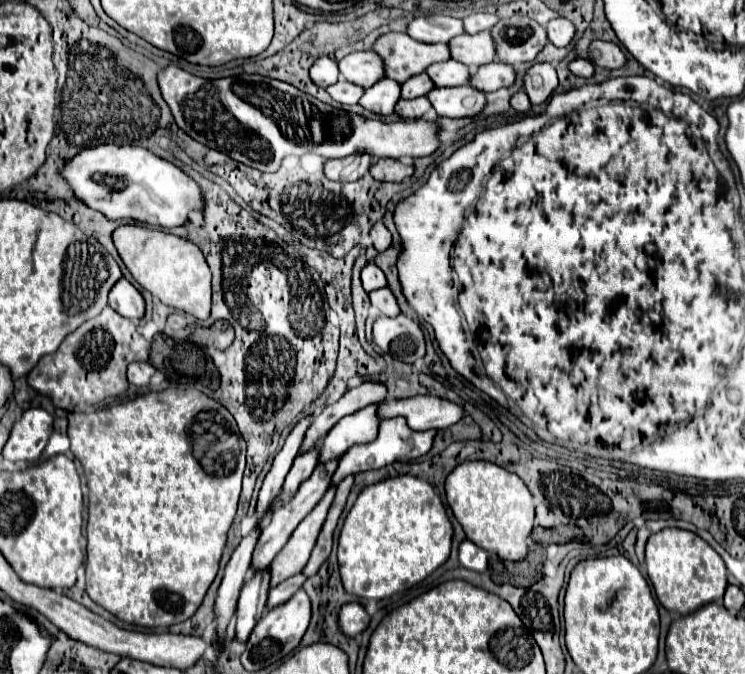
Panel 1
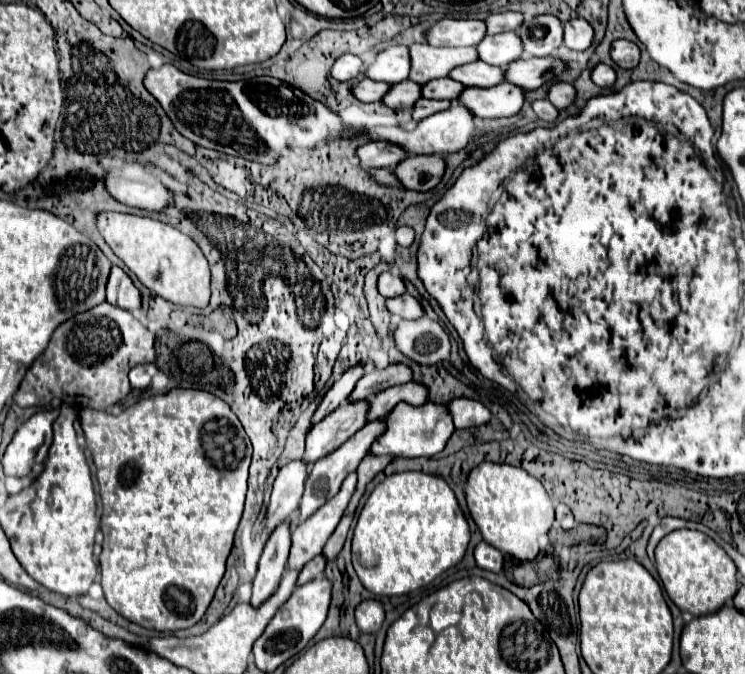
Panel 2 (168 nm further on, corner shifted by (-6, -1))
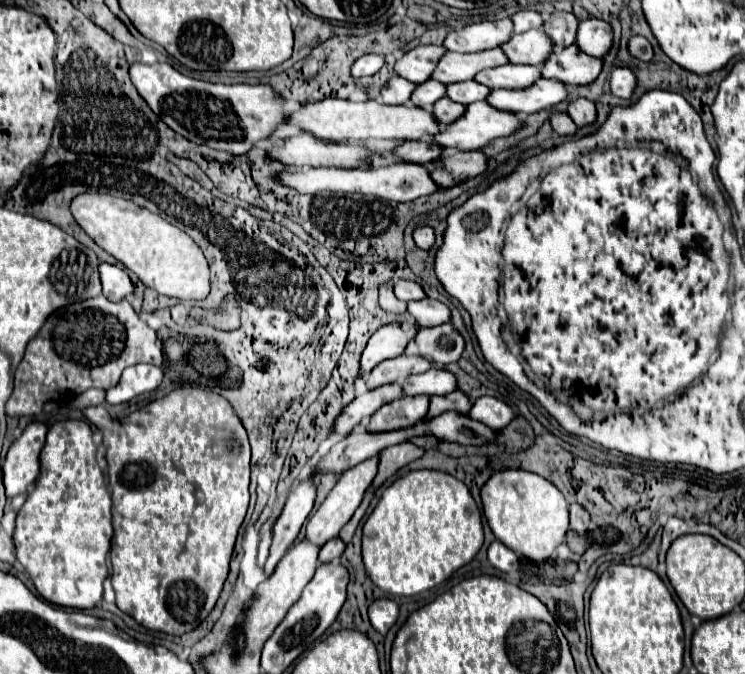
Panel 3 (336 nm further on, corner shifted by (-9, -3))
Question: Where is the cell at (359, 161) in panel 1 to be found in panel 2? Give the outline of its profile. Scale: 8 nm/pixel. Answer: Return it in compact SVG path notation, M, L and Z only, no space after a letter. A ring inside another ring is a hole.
M370 141L358 147L358 157L366 167L396 167L408 153L392 141Z

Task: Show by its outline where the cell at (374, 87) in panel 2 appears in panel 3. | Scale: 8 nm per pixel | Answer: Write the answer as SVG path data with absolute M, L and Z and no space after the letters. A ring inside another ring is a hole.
M393 75L385 87L381 89L381 101L387 103L387 105L401 105L401 103L407 103L409 97L411 97L411 91L415 89L417 85L403 79L403 77L397 77Z

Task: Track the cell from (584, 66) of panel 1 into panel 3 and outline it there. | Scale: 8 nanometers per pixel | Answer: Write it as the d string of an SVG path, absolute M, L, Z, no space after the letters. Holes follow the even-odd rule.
M617 67L613 73L611 73L611 79L609 79L609 87L611 87L611 93L621 97L621 99L629 99L633 89L635 89L635 73L631 69L625 69L625 67Z

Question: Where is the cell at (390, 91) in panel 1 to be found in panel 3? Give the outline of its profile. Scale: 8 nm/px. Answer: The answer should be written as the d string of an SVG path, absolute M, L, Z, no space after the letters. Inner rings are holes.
M429 79L421 85L415 87L415 91L411 93L411 99L409 103L415 105L415 107L421 107L421 109L429 109L431 111L431 105L441 99L445 95L445 85L435 81L435 79Z

